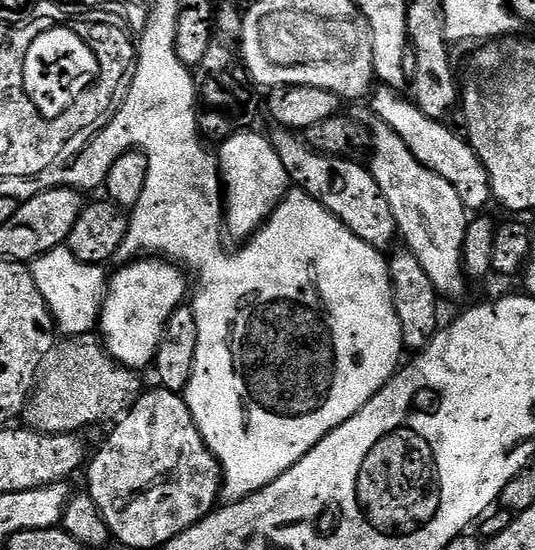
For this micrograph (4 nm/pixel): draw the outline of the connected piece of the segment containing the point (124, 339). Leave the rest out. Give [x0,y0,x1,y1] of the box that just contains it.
[99,256,187,372]

